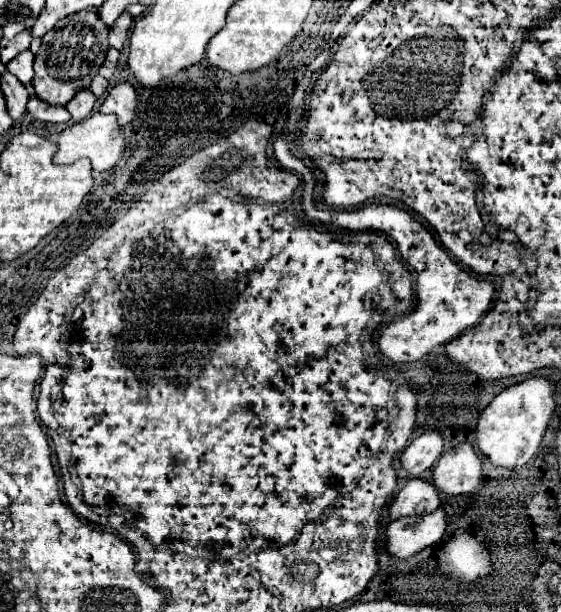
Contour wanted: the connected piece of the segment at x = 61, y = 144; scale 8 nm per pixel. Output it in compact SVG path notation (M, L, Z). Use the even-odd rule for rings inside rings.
M94 113L92 117L72 125L72 127L66 127L64 131L60 131L58 135L58 151L56 151L56 157L54 161L60 165L60 163L74 163L78 159L90 159L92 163L92 171L94 175L114 167L118 163L118 159L122 157L124 153L124 137L122 137L122 129L118 127L116 123L116 117L114 115L102 115L102 113Z

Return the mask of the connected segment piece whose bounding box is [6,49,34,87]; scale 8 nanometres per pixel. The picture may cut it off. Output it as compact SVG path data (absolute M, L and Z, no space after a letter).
M26 49L24 53L16 55L6 67L10 73L14 73L18 77L20 83L24 83L26 87L30 87L32 83L32 77L34 77L34 71L32 71L32 63L34 63L34 55L30 49Z

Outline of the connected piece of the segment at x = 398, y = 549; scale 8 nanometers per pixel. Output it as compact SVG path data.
M438 507L436 513L426 513L426 517L400 517L400 521L392 521L386 531L388 553L408 559L424 547L436 545L444 537L446 517L444 507Z

